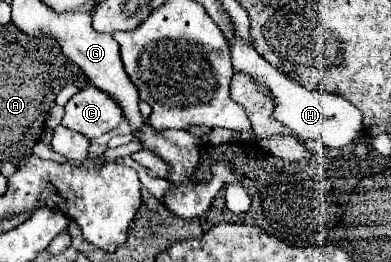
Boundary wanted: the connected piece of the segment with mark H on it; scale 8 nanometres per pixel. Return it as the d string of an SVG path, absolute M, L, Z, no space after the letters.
M235 33L229 37L229 47L231 47L231 59L235 71L247 71L251 77L255 77L257 81L269 87L273 99L277 101L275 117L281 123L285 123L293 131L293 135L301 139L319 139L330 148L343 148L363 134L363 115L347 99L331 93L307 91L305 87L289 81L283 73L273 71L271 65L263 61L263 57L257 51L253 51L253 47L249 47L247 41L239 39Z

